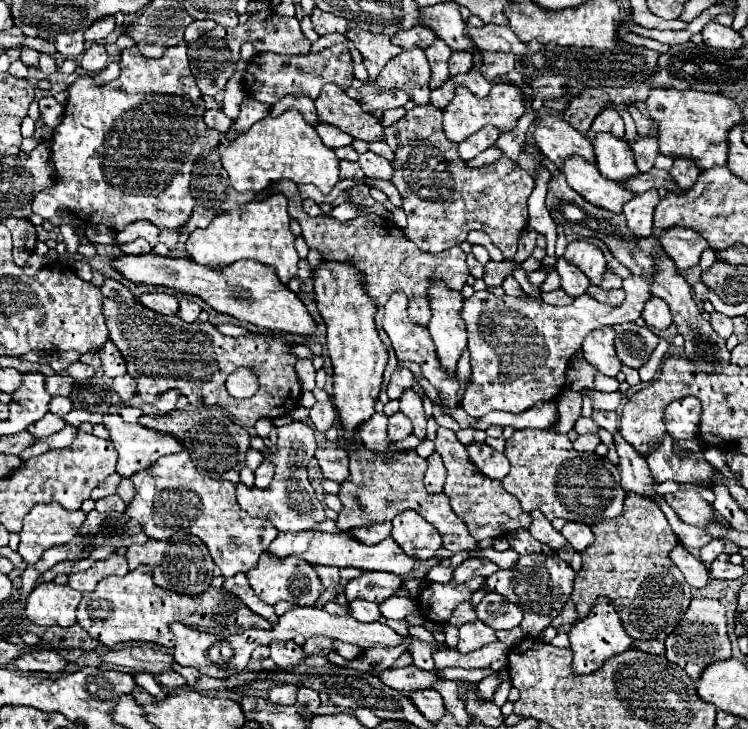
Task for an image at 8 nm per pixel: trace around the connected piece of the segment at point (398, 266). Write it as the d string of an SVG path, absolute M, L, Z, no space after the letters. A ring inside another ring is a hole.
M277 180L277 184L271 184L261 194L257 194L255 200L263 200L269 194L287 196L289 216L301 224L303 238L309 248L317 248L325 260L351 262L357 270L363 272L365 290L379 306L383 306L395 290L403 290L409 298L409 318L419 326L427 326L431 318L431 308L427 300L427 288L431 278L443 278L451 290L461 290L467 282L469 276L469 268L465 262L467 256L460 246L454 246L439 254L421 252L411 240L405 238L403 230L399 230L397 226L393 230L393 224L377 214L359 214L357 218L347 222L339 222L327 216L311 218L303 212L297 184L293 184L291 180Z

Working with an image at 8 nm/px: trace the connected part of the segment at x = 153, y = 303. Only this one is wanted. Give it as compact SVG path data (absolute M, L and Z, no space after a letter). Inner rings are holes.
M151 292L151 294L141 294L137 298L137 302L141 302L145 308L151 308L163 316L167 314L177 314L179 304L177 298L171 294L161 294L161 292Z

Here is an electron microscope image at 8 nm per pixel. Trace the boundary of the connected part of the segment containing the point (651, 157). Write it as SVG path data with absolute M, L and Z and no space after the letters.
M649 136L649 138L637 138L637 142L633 144L633 154L635 154L635 162L641 173L647 173L653 168L655 158L659 156L659 146L657 146L657 138Z

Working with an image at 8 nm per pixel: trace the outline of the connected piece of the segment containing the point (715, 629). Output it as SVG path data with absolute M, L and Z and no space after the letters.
M709 598L691 600L681 622L671 632L671 636L665 640L665 648L667 648L667 654L665 654L667 660L677 664L681 670L685 670L691 680L697 680L701 676L701 672L713 660L731 658L731 642L727 636L725 606L719 600L709 600Z

